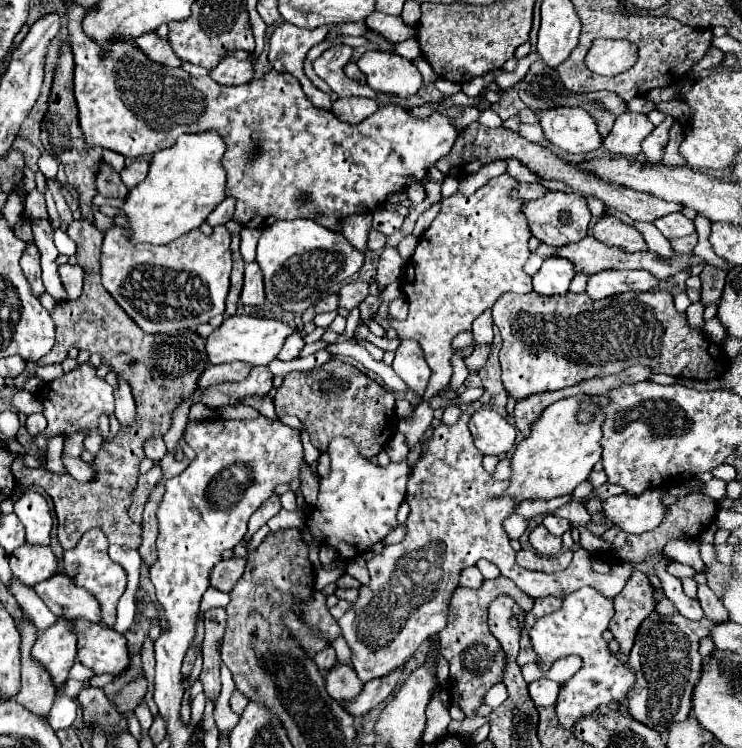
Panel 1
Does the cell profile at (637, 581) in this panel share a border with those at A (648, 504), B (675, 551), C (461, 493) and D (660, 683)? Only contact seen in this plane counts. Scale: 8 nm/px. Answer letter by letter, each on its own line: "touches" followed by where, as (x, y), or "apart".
A: apart
B: apart
C: touches (625, 584)
D: touches (636, 632)

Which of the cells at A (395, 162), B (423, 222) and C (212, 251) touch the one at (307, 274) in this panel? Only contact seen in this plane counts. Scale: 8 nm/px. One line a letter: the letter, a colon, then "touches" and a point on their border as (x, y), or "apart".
A: touches (304, 218)
B: apart
C: apart

